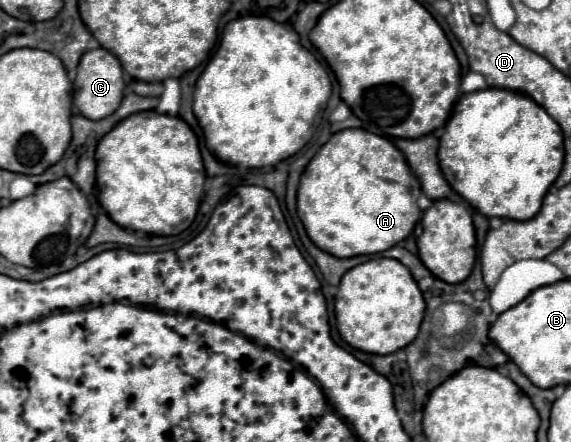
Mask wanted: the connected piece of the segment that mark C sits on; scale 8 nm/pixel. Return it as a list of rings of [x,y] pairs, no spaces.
[[[103,47],[87,51],[79,61],[77,79],[75,79],[77,91],[73,91],[73,103],[79,107],[81,115],[85,115],[87,119],[93,119],[93,121],[105,119],[107,115],[111,115],[123,99],[123,79],[121,79],[121,75],[123,75],[121,63],[111,51],[105,51]]]

